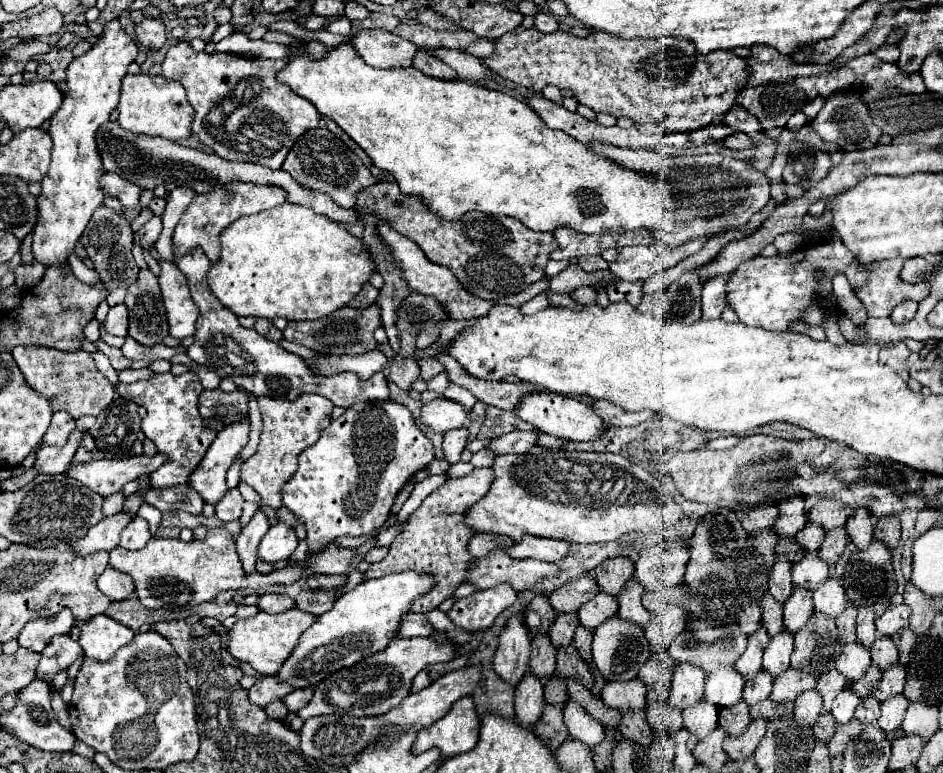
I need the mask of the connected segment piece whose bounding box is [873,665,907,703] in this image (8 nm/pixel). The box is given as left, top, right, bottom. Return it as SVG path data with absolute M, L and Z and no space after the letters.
M893 665L893 669L887 669L887 671L883 673L881 685L873 691L873 697L875 697L879 703L883 703L883 701L887 701L887 699L893 697L893 695L903 693L905 679L907 679L905 667L901 667L901 665Z

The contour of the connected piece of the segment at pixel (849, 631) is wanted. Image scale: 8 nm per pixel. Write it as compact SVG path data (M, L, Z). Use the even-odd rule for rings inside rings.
M847 605L845 613L841 613L841 617L837 617L837 629L839 629L839 637L841 637L843 643L857 641L857 637L855 637L855 617L857 617L857 609L853 605Z

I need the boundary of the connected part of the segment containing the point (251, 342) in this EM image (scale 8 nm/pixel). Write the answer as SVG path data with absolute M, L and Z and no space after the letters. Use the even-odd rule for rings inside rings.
M177 187L177 189L171 191L171 195L167 199L165 213L161 217L163 219L163 231L159 235L159 241L155 243L161 259L173 261L187 275L189 287L191 287L191 297L193 297L195 305L199 307L195 343L187 349L189 359L203 365L203 367L209 367L219 377L229 377L239 389L245 389L245 391L253 393L255 397L273 397L273 399L277 397L277 399L295 401L297 397L301 397L305 393L319 393L319 395L331 399L337 407L343 407L343 409L347 409L347 407L351 407L359 401L389 399L389 389L387 389L387 381L385 381L383 373L375 373L367 381L361 381L353 373L337 373L333 377L317 375L311 369L307 369L305 361L299 355L281 349L277 343L265 339L255 329L241 327L239 321L237 321L237 315L231 309L227 309L209 289L207 273L211 269L211 261L199 249L195 249L193 253L189 253L185 257L173 257L173 243L171 243L173 229L175 229L181 213L193 201L193 197L195 197L195 193L189 187Z

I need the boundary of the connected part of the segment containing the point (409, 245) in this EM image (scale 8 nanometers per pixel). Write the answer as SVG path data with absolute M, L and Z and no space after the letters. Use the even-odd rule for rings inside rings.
M379 225L379 235L381 239L385 241L385 245L391 249L393 257L395 257L395 263L397 267L401 267L403 271L403 279L409 283L409 289L415 293L423 293L423 295L433 295L437 301L441 301L445 305L445 309L449 311L449 317L451 319L471 319L471 317L481 317L481 315L487 315L491 311L491 307L495 305L493 301L485 301L485 299L479 299L475 295L471 295L469 291L465 291L461 287L461 283L457 281L457 277L453 275L453 271L449 271L447 267L441 267L441 265L435 265L431 263L425 253L421 251L421 247L417 247L411 239L403 237L401 233L393 231L389 225Z

